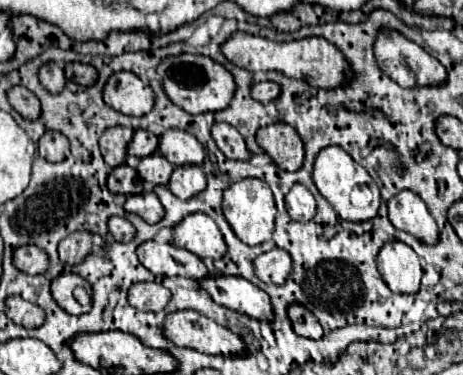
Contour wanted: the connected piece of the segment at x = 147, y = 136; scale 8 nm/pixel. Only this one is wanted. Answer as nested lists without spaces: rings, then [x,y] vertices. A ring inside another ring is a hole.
[[[135,131],[133,135],[133,141],[129,145],[129,155],[135,155],[135,157],[147,157],[147,155],[153,155],[159,147],[159,137],[149,133],[149,131]]]

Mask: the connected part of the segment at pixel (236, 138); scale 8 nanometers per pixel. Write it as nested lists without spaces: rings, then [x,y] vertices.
[[[215,123],[213,129],[211,129],[211,135],[213,135],[217,147],[223,151],[225,157],[241,159],[241,161],[251,159],[251,153],[249,153],[249,149],[245,145],[245,139],[229,123]]]

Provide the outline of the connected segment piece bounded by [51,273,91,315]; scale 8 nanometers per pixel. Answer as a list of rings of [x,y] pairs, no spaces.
[[[63,273],[63,275],[59,275],[57,279],[53,279],[53,283],[51,283],[51,293],[53,293],[53,299],[67,311],[67,313],[71,313],[71,315],[81,315],[81,313],[85,313],[85,309],[77,303],[77,299],[73,297],[73,289],[75,287],[83,287],[83,289],[87,289],[87,293],[91,291],[91,285],[83,279],[83,277],[79,277],[79,275],[75,275],[75,273]]]

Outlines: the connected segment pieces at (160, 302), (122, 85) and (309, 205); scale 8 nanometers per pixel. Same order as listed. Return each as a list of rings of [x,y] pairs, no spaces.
[[[135,283],[129,289],[129,303],[141,311],[161,311],[171,299],[171,291],[159,283]]]
[[[121,71],[109,77],[103,99],[109,107],[123,115],[147,115],[153,109],[155,93],[135,73]]]
[[[293,185],[285,197],[285,205],[289,217],[295,221],[309,221],[315,215],[315,197],[305,185]]]

